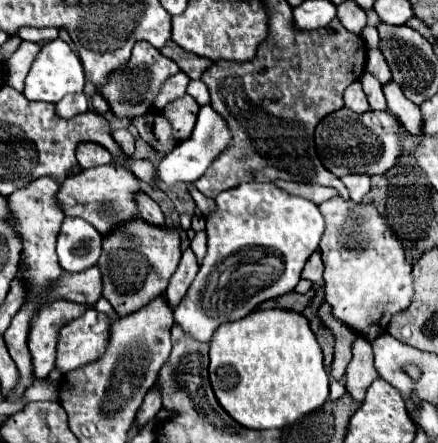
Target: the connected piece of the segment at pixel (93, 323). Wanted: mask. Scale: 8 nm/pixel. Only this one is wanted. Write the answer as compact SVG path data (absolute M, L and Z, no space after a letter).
M89 307L85 315L69 321L57 337L57 369L69 373L81 365L97 361L105 353L109 339L109 319Z

